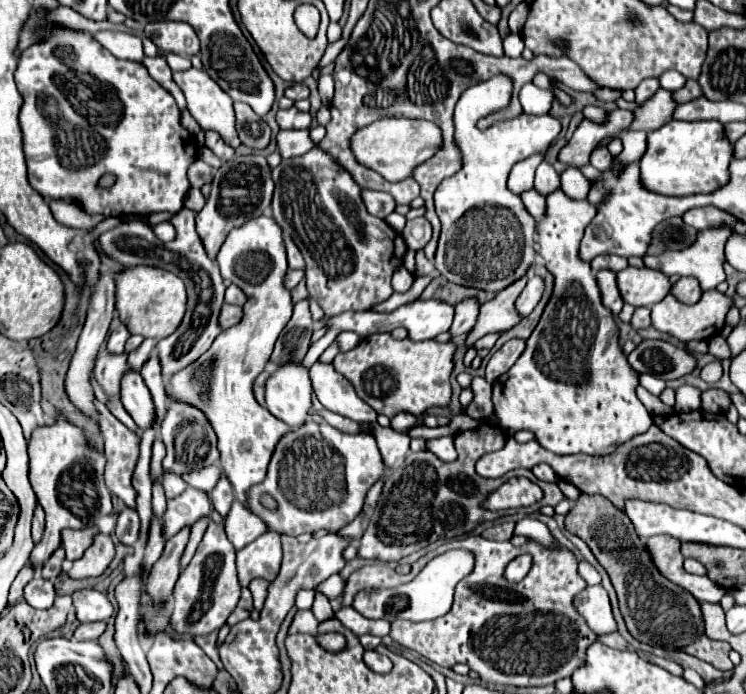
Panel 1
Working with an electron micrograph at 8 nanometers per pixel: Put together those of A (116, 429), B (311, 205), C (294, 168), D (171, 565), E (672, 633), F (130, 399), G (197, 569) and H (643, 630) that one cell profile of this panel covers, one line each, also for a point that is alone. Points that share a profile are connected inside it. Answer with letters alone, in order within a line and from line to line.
A
B C
D
E H
F
G

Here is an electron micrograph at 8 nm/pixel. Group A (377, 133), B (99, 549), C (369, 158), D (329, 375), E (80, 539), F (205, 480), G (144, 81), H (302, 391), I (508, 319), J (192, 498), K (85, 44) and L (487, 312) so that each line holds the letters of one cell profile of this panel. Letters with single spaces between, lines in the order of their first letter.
A C
B
D
E
F
G K
H
I L
J

